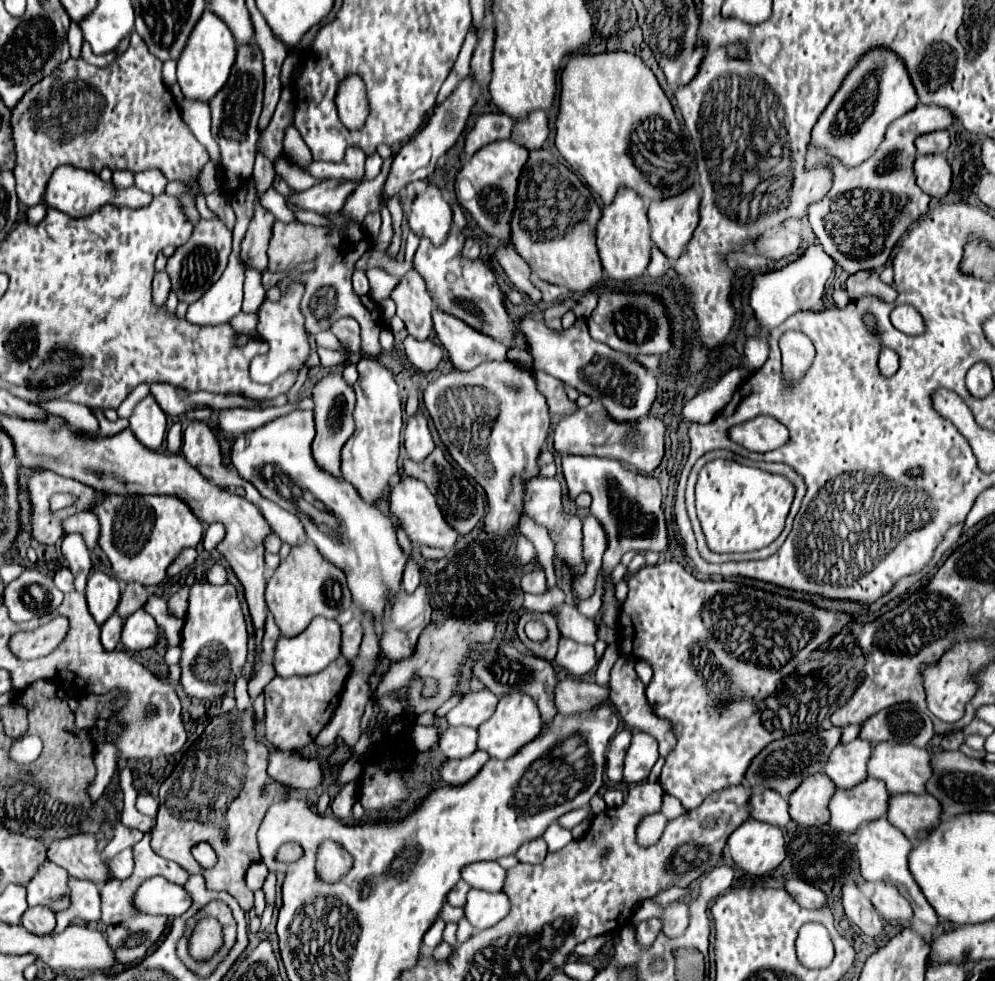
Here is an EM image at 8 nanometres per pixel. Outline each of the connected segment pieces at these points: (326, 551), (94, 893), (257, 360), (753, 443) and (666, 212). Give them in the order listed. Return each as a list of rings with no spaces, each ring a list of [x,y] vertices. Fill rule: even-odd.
[[[296,410],[252,430],[252,434],[240,434],[232,446],[232,466],[242,478],[250,480],[266,500],[300,518],[308,540],[346,574],[356,612],[380,622],[390,600],[400,592],[406,554],[396,540],[388,514],[366,504],[344,478],[326,476],[314,464],[310,456],[312,438],[314,412]],[[332,526],[338,526],[340,534],[332,532]]]
[[[70,878],[70,906],[56,914],[58,924],[56,928],[66,928],[68,922],[84,920],[84,922],[98,922],[100,920],[100,888],[88,880]]]
[[[290,282],[282,292],[278,302],[262,302],[258,308],[258,334],[268,342],[270,350],[266,356],[256,356],[250,364],[250,374],[254,382],[272,382],[290,368],[300,370],[310,354],[308,334],[304,332],[304,314],[300,310],[300,300],[304,296],[302,282]]]
[[[756,416],[730,428],[730,438],[752,452],[774,450],[788,440],[788,430],[772,416]]]
[[[694,188],[666,200],[650,202],[648,220],[652,230],[652,242],[670,258],[678,260],[682,250],[692,238],[698,226],[700,196]]]

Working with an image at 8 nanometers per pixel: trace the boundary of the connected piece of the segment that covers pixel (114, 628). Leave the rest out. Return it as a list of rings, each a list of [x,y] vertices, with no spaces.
[[[112,614],[102,626],[100,626],[100,642],[104,650],[114,650],[120,642],[120,630],[122,630],[122,618],[118,614]]]

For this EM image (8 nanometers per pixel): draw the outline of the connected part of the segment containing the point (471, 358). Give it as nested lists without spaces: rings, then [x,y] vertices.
[[[434,310],[434,330],[436,336],[446,350],[454,370],[470,372],[482,362],[488,360],[506,360],[506,346],[490,340],[490,336],[482,336],[474,332],[474,328],[462,324],[462,320],[454,316],[446,316],[444,312]]]

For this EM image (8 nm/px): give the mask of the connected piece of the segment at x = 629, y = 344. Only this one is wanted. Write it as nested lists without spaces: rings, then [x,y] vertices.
[[[602,292],[596,310],[586,320],[588,332],[596,342],[604,342],[626,354],[666,354],[672,348],[672,320],[656,294],[624,294]]]

